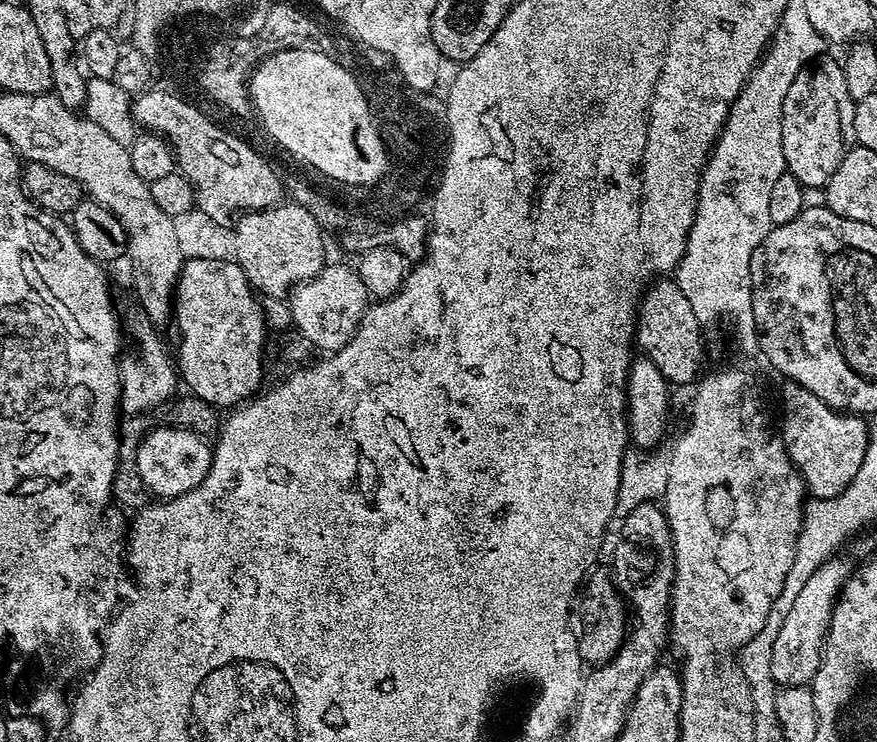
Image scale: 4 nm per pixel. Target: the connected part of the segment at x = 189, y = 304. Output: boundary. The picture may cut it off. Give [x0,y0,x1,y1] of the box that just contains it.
[174,259,270,410]

